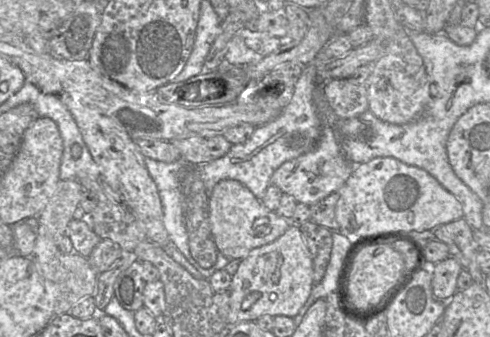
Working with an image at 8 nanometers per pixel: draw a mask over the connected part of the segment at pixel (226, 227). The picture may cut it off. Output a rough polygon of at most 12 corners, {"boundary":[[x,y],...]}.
{"boundary":[[233,179],[212,188],[208,217],[229,261],[275,241],[290,219]]}

